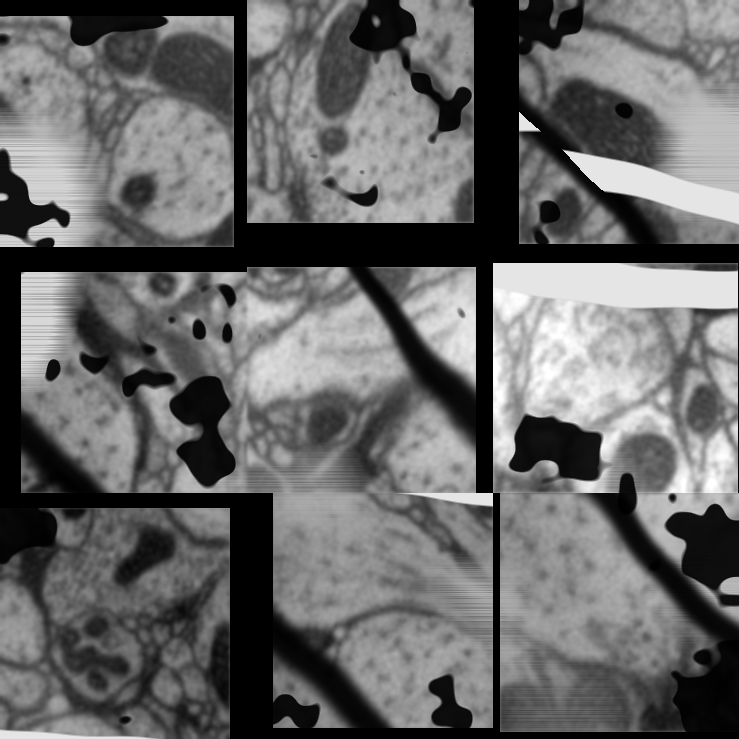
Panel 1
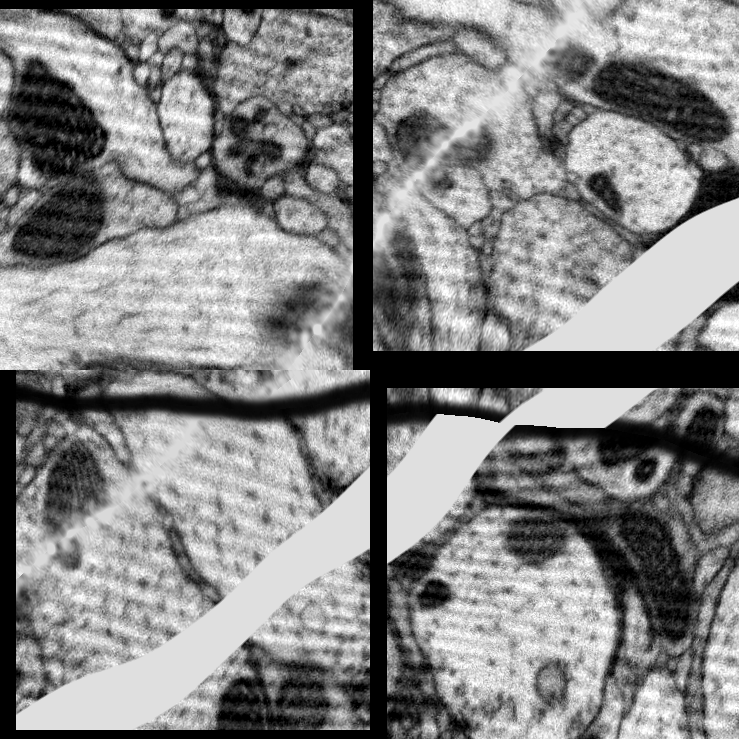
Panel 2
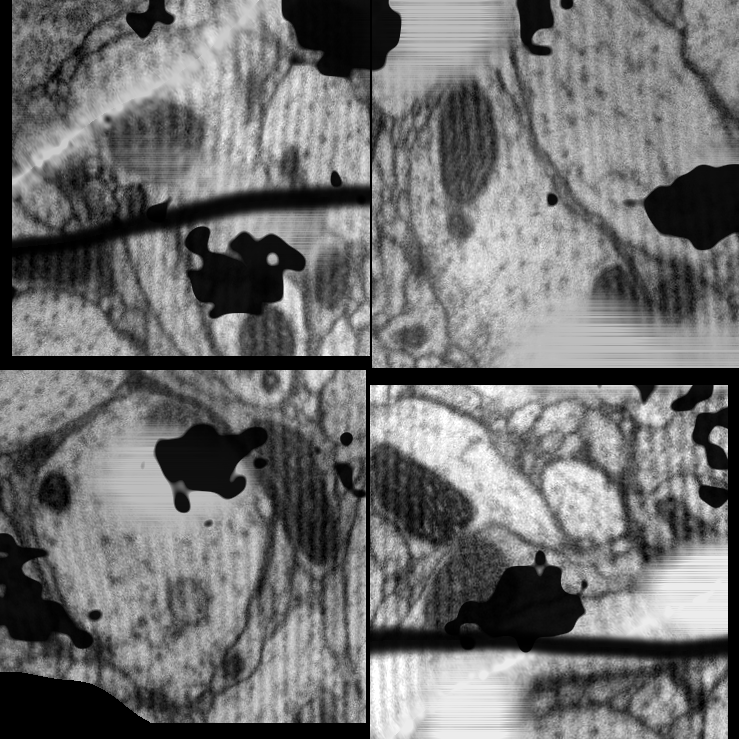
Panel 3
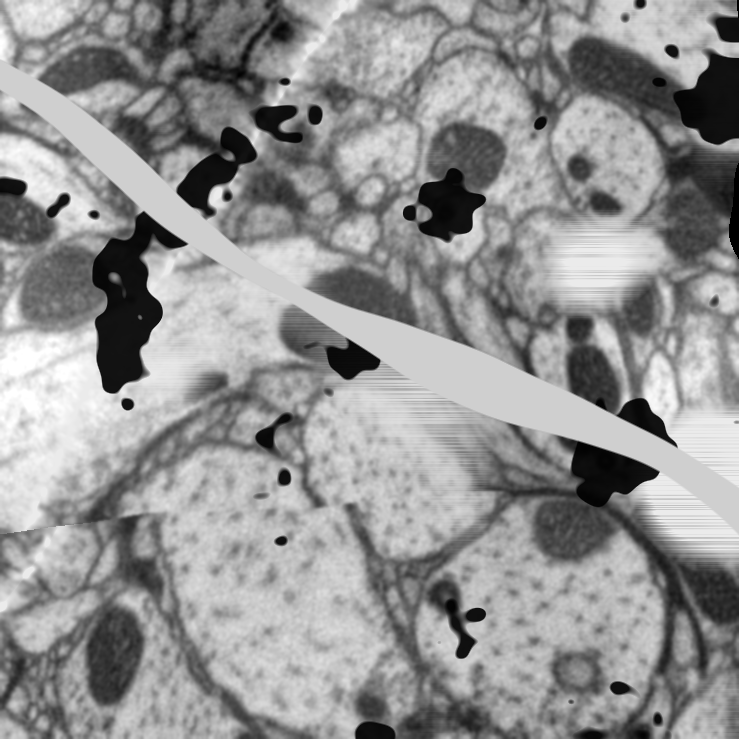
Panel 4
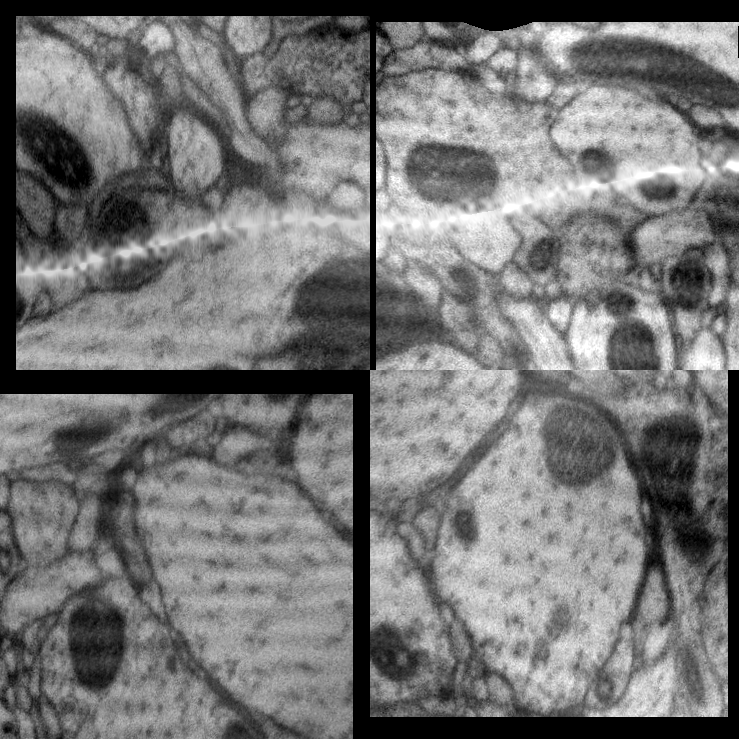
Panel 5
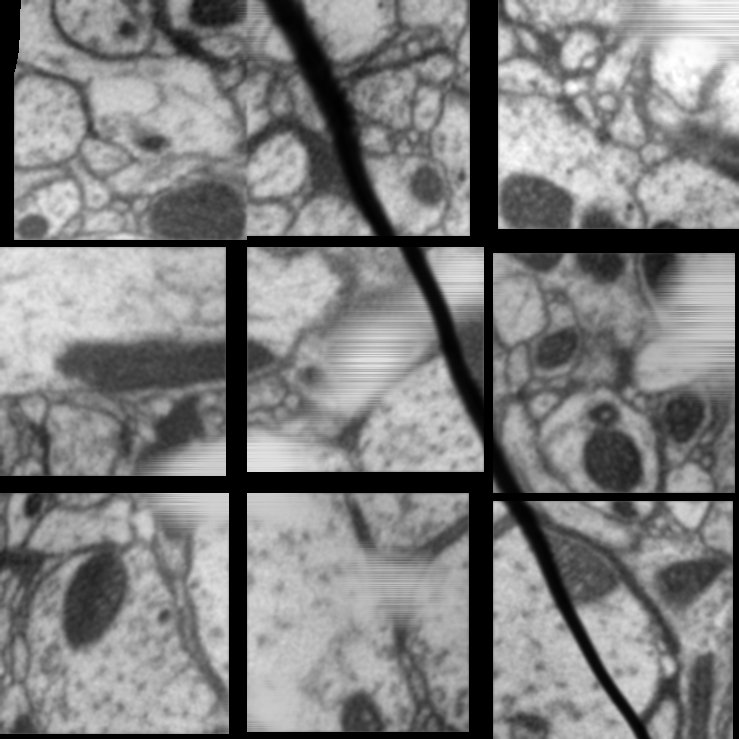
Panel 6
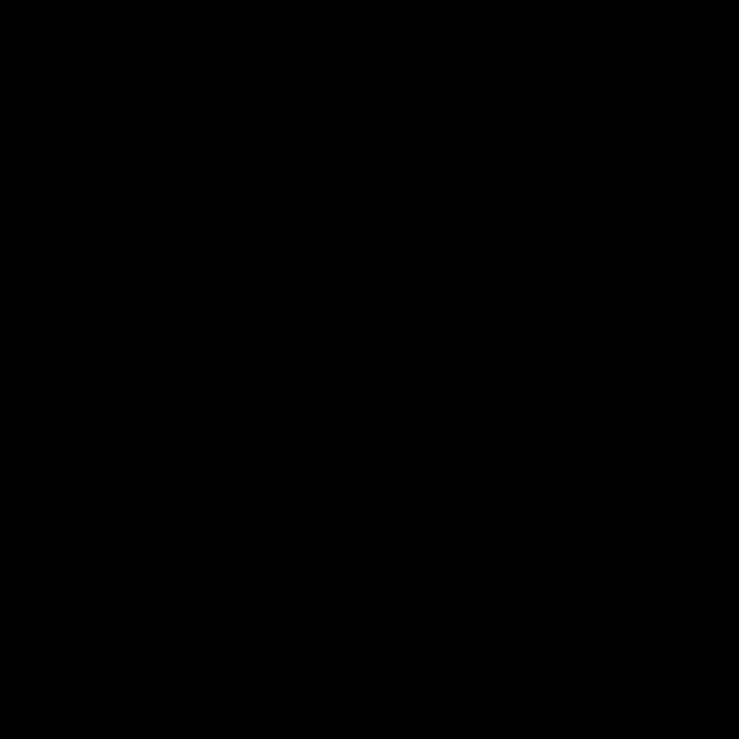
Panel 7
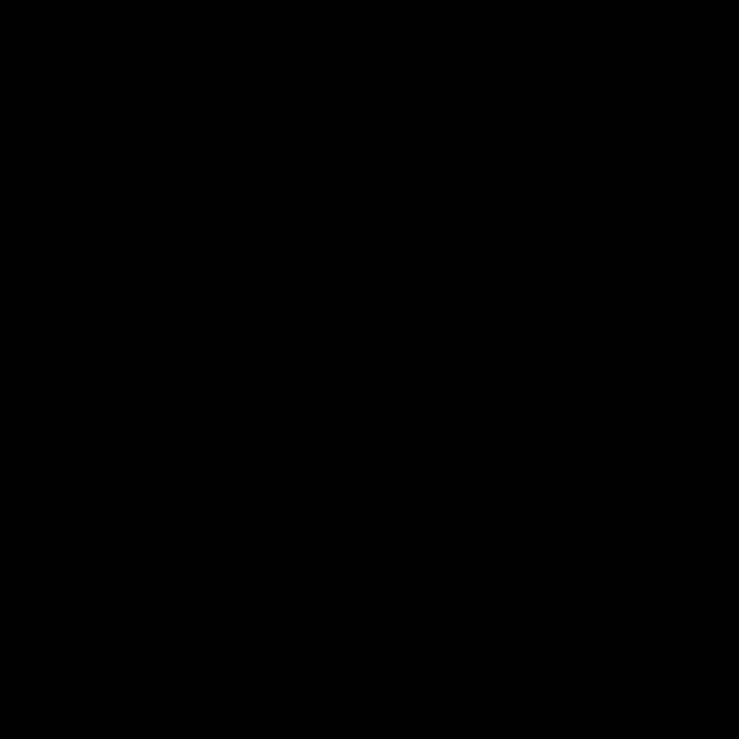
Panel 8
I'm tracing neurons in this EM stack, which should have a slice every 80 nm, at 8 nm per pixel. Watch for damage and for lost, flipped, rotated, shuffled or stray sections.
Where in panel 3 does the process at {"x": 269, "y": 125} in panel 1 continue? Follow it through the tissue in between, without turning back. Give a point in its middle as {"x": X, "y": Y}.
{"x": 399, "y": 267}

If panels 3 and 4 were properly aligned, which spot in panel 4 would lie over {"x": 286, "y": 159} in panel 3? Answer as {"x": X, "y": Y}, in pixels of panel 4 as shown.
{"x": 577, "y": 170}

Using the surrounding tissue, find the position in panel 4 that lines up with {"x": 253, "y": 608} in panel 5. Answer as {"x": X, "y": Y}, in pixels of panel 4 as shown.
{"x": 267, "y": 611}

